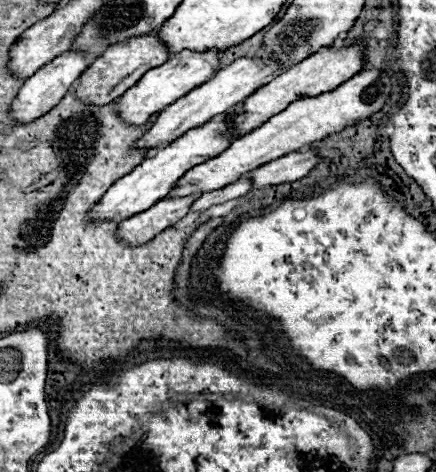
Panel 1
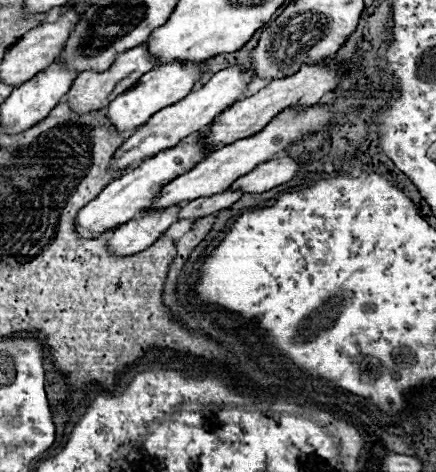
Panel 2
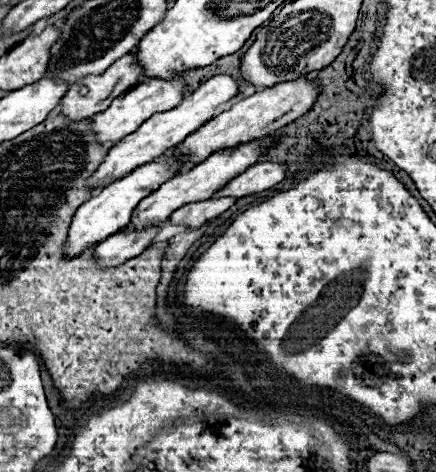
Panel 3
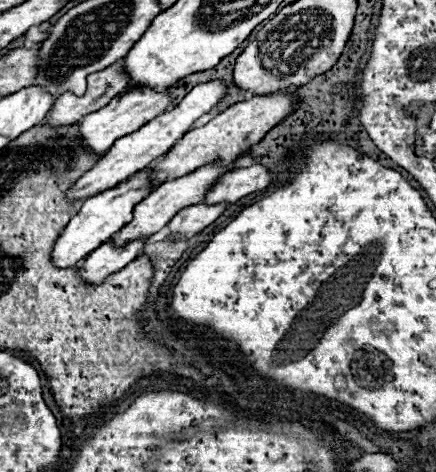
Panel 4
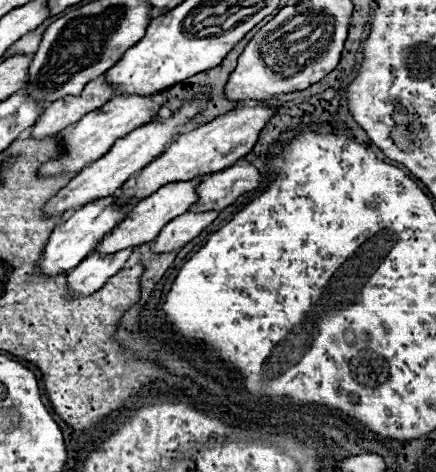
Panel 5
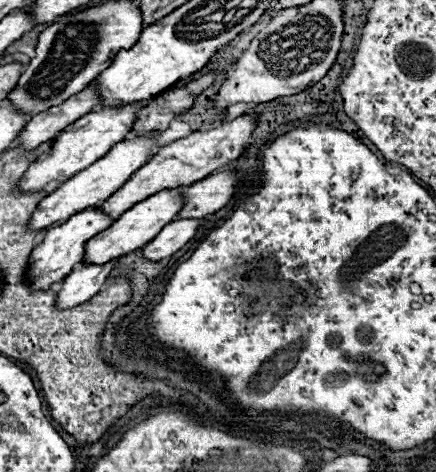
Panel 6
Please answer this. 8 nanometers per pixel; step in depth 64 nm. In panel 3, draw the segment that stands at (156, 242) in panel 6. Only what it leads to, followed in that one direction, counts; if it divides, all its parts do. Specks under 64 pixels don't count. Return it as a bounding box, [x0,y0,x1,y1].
[170,196,236,228]

